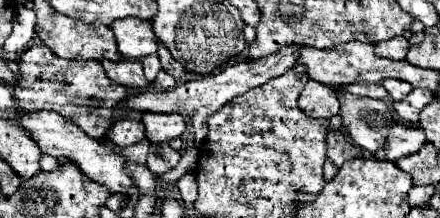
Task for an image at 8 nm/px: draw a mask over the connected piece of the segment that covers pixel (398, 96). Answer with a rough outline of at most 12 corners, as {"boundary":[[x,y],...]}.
{"boundary":[[385,79],[381,85],[393,101],[405,99],[413,91],[409,83]]}

